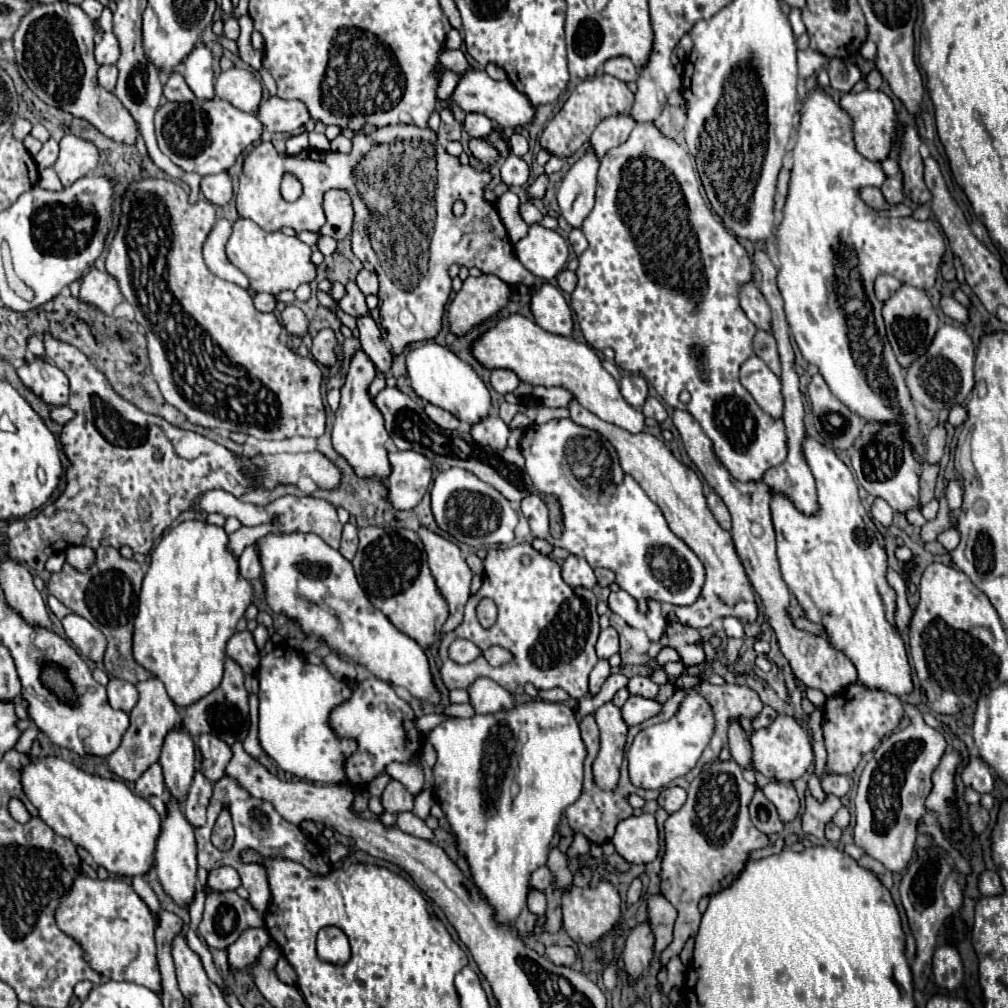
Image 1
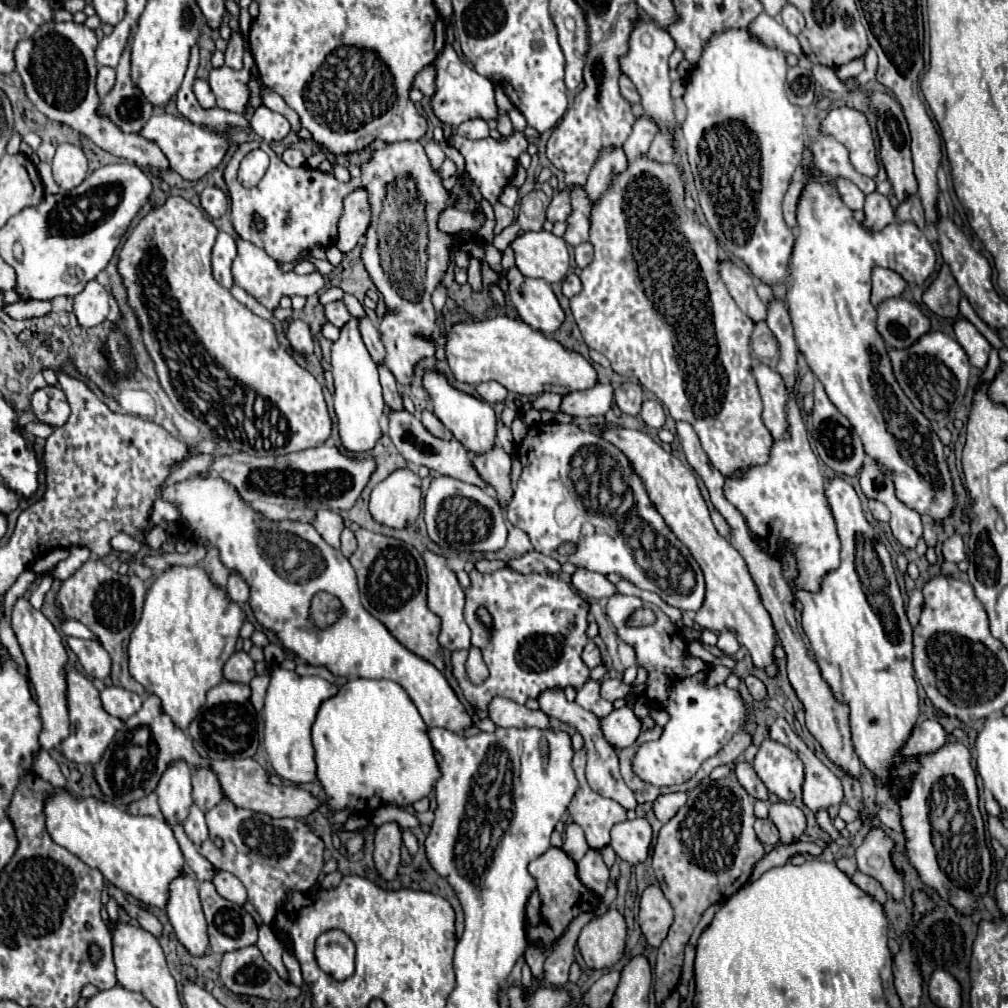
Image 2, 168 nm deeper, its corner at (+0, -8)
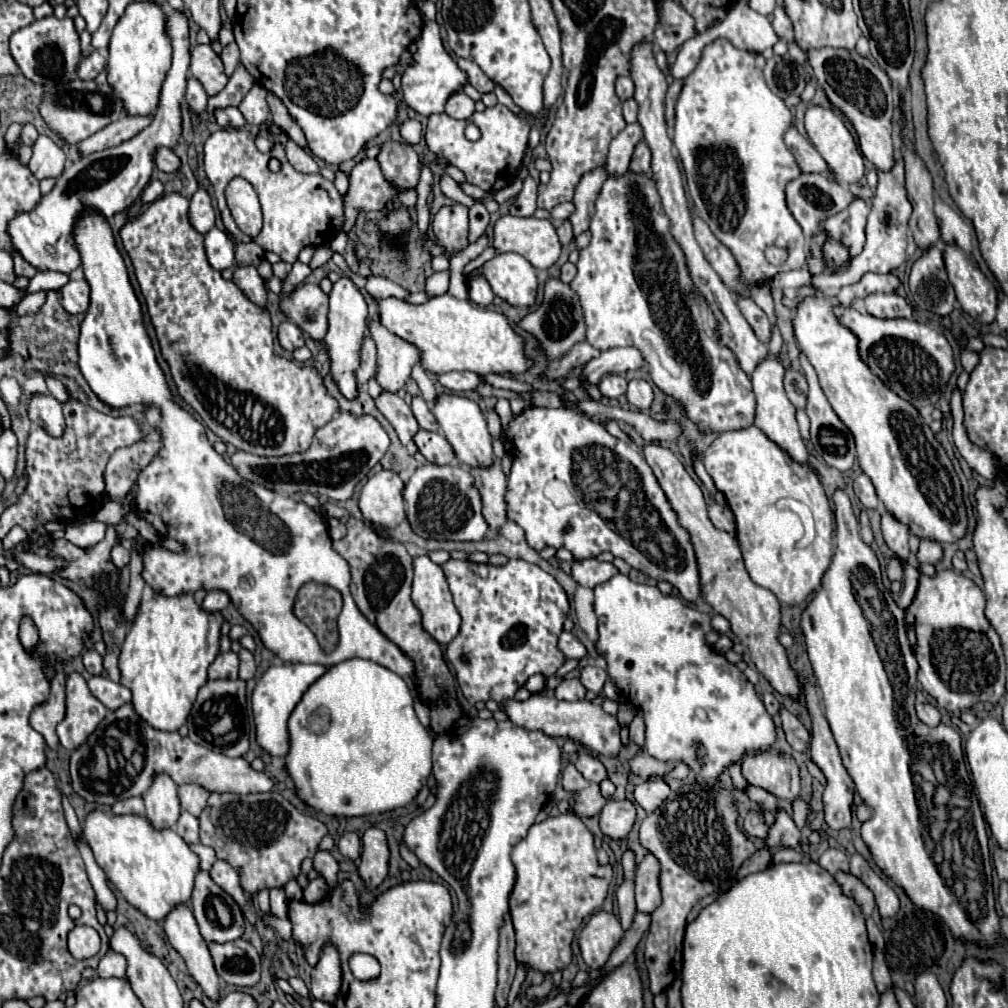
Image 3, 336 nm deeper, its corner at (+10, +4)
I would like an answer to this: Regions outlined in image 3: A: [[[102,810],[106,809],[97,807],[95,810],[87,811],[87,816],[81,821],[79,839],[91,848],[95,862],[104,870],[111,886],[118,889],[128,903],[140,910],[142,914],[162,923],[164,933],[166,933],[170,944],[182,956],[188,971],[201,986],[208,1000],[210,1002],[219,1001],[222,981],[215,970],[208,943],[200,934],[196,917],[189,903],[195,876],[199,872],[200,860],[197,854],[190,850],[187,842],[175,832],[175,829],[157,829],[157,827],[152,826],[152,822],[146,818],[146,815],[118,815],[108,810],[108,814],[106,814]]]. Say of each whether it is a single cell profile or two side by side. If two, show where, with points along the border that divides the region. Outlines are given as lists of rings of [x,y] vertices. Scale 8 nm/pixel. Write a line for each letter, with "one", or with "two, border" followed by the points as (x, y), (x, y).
A: two, border (188, 902), (182, 901), (178, 903), (161, 922)

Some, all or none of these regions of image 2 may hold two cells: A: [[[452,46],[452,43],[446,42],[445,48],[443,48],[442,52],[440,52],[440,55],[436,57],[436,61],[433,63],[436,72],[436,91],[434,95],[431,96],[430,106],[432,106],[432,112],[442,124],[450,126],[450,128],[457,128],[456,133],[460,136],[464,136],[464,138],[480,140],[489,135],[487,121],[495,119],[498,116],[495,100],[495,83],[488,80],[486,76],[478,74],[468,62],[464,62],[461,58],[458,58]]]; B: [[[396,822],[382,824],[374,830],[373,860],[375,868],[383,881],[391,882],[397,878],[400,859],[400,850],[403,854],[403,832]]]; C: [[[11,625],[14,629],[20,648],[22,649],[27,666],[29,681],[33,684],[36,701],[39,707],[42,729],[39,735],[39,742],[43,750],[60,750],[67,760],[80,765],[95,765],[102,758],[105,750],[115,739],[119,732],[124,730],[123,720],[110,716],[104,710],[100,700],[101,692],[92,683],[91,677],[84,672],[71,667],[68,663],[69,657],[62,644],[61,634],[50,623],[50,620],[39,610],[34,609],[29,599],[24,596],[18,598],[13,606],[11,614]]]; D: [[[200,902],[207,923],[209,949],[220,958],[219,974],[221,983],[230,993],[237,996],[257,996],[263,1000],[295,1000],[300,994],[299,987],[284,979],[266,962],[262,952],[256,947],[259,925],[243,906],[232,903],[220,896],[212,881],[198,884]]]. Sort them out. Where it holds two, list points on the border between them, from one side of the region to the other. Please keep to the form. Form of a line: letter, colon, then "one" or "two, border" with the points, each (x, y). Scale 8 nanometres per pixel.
A: two, border (486, 121), (481, 117), (474, 117), (462, 121), (456, 127)
B: one
C: two, border (69, 665), (65, 673), (69, 734), (60, 743), (60, 749)
D: two, border (255, 945), (232, 949), (218, 956)

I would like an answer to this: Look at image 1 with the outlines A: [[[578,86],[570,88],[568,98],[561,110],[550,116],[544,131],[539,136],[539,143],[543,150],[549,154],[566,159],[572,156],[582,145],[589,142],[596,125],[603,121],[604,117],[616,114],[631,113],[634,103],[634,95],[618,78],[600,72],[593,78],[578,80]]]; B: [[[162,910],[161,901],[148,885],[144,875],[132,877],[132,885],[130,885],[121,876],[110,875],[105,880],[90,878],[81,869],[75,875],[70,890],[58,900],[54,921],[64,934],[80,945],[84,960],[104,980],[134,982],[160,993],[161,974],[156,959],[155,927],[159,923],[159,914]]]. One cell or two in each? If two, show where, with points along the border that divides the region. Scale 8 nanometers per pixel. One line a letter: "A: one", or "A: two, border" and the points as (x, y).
A: one
B: two, border (131, 885), (135, 893), (152, 913), (156, 925)

